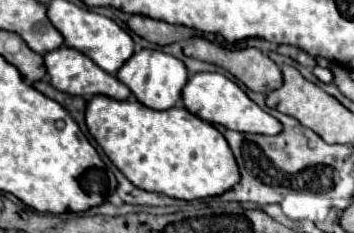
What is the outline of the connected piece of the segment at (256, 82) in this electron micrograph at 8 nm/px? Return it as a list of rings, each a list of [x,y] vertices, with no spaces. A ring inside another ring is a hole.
[[[195,36],[191,40],[185,42],[185,48],[183,48],[185,56],[191,56],[191,58],[197,58],[197,60],[205,60],[205,62],[211,62],[211,64],[217,64],[221,66],[223,70],[231,72],[237,80],[241,80],[247,88],[251,88],[253,92],[263,92],[263,94],[269,94],[273,90],[277,90],[279,86],[283,86],[283,74],[279,70],[279,66],[267,56],[263,54],[259,48],[243,48],[243,50],[227,50],[223,46],[217,46],[213,42],[209,42],[207,38],[203,36]]]

